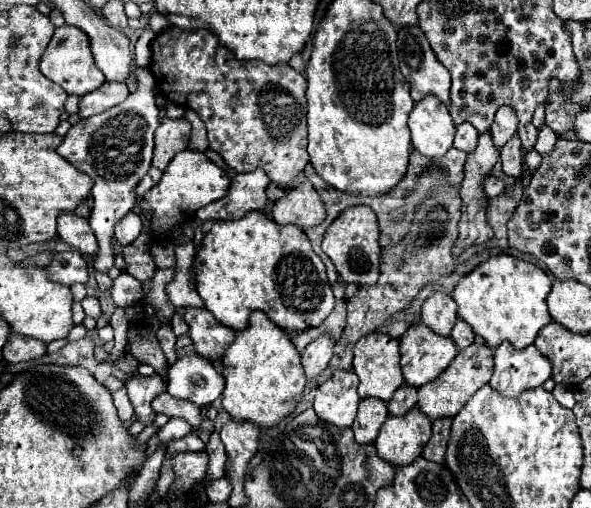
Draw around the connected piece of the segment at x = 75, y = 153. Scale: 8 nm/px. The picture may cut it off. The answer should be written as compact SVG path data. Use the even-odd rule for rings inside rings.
M137 69L139 89L127 97L125 103L111 107L99 115L81 119L77 125L69 129L63 137L57 153L73 163L79 171L87 173L93 179L93 209L91 209L91 229L95 231L99 251L93 259L93 267L99 273L109 273L115 267L115 253L113 253L113 233L115 225L135 207L135 187L151 167L153 145L155 145L155 131L159 127L159 109L155 105L153 87L155 77L149 69Z

